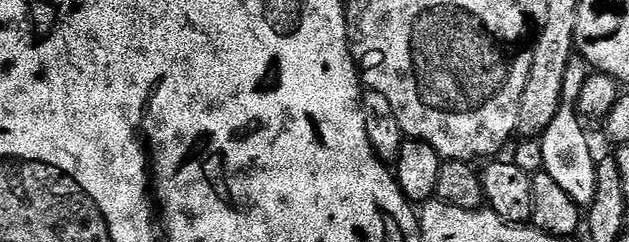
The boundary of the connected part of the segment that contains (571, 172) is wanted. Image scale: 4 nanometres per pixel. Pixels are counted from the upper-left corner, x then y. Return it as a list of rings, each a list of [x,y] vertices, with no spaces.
[[[573,57],[566,69],[564,102],[560,104],[554,121],[550,121],[544,134],[539,136],[542,145],[542,161],[544,162],[543,171],[550,177],[554,177],[554,181],[558,181],[560,188],[566,189],[566,193],[570,193],[570,197],[574,197],[574,201],[582,209],[587,209],[594,201],[596,165],[598,162],[597,156],[592,156],[592,147],[588,144],[588,135],[584,132],[583,125],[580,124],[582,116],[576,109],[576,102],[582,93],[582,85],[589,74],[588,64],[579,57]]]

